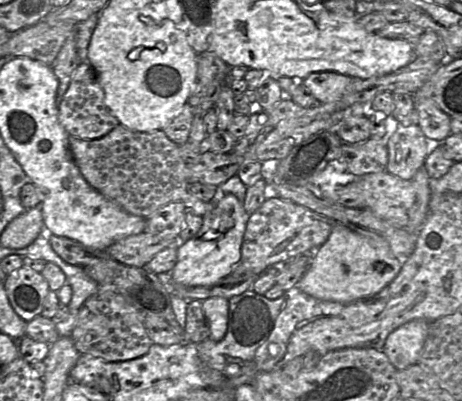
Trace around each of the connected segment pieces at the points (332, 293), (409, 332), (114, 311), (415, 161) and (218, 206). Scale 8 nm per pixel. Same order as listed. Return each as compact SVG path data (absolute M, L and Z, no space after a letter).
M335 222L328 239L311 254L310 265L295 287L320 300L351 303L379 293L397 276L401 266L384 238L366 237Z
M412 320L389 334L382 351L397 370L418 363L429 324L426 320Z
M98 289L84 302L71 338L80 354L88 354L110 362L139 358L154 344L146 332L144 315L121 294L109 289Z
M398 124L397 130L389 137L387 171L404 180L412 180L416 172L424 166L427 157L427 138L418 124L404 126Z
M233 194L213 201L212 209L203 216L198 233L178 247L176 264L169 272L171 280L185 287L209 287L228 276L241 263L248 219L243 203Z

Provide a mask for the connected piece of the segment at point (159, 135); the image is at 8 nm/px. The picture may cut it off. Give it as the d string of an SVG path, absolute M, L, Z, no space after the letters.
M118 124L105 136L85 140L69 136L68 148L81 175L102 196L117 204L125 212L147 218L171 202L181 202L187 193L186 164L180 157L178 145L170 141L163 131L137 132Z

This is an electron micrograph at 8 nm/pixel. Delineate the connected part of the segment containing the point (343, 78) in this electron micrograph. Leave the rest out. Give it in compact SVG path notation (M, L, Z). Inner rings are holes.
M314 72L301 79L319 103L339 100L345 93L352 77L336 72Z

